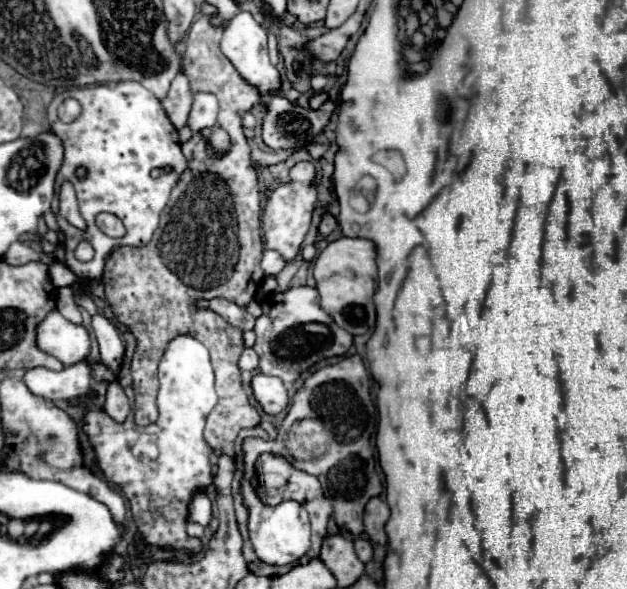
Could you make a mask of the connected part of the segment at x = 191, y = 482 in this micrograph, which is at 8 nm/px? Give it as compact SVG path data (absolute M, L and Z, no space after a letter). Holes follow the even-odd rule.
M177 335L169 341L165 355L159 363L159 419L153 425L139 427L133 415L125 423L115 423L103 409L91 407L85 415L85 431L99 457L99 467L109 483L123 489L131 503L133 519L147 545L187 549L199 553L201 539L185 533L187 505L197 489L213 481L211 475L211 447L203 439L205 419L217 405L215 373L209 349L191 335ZM141 433L157 433L159 457L155 461L135 459L131 445Z

